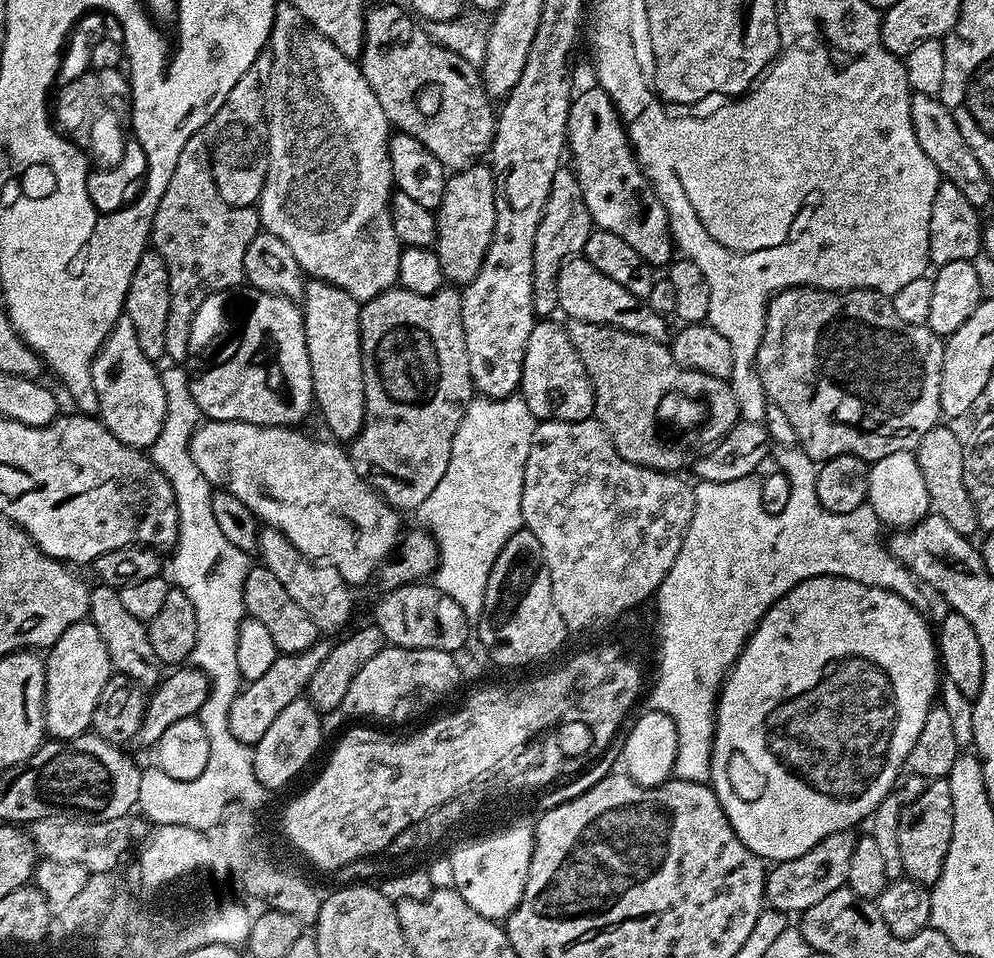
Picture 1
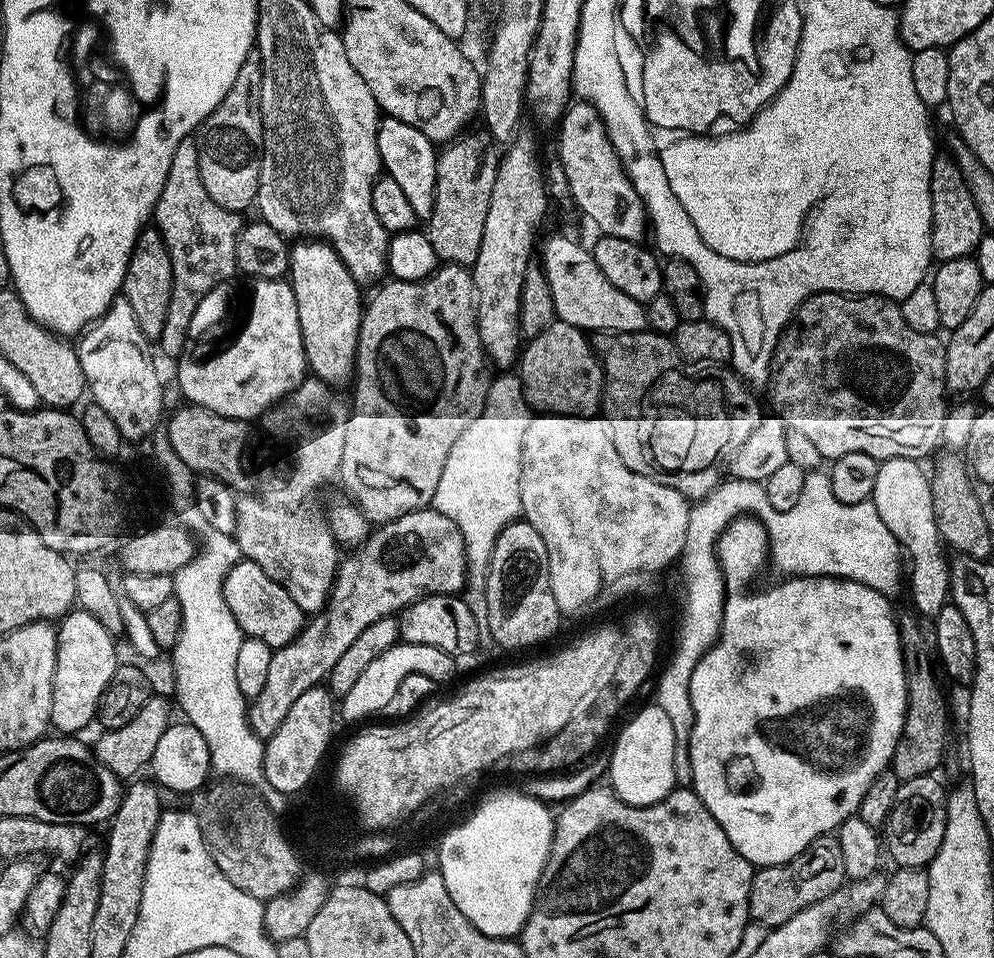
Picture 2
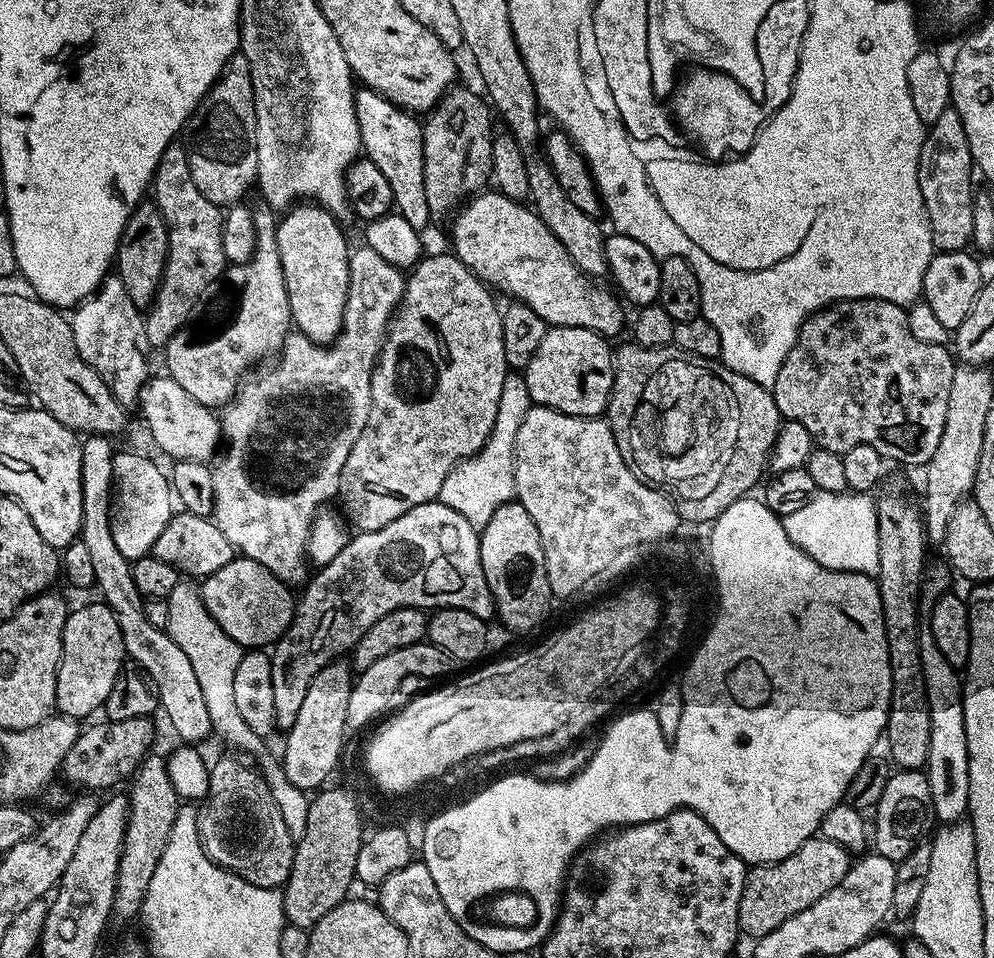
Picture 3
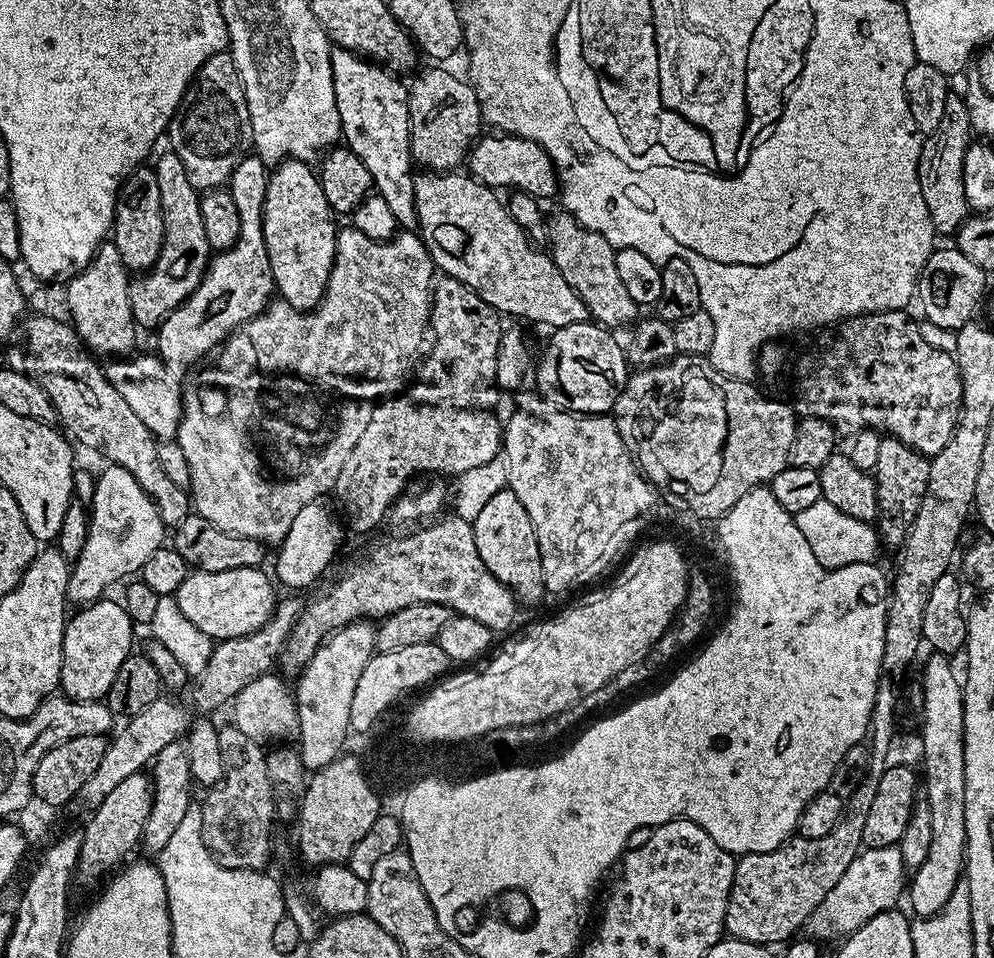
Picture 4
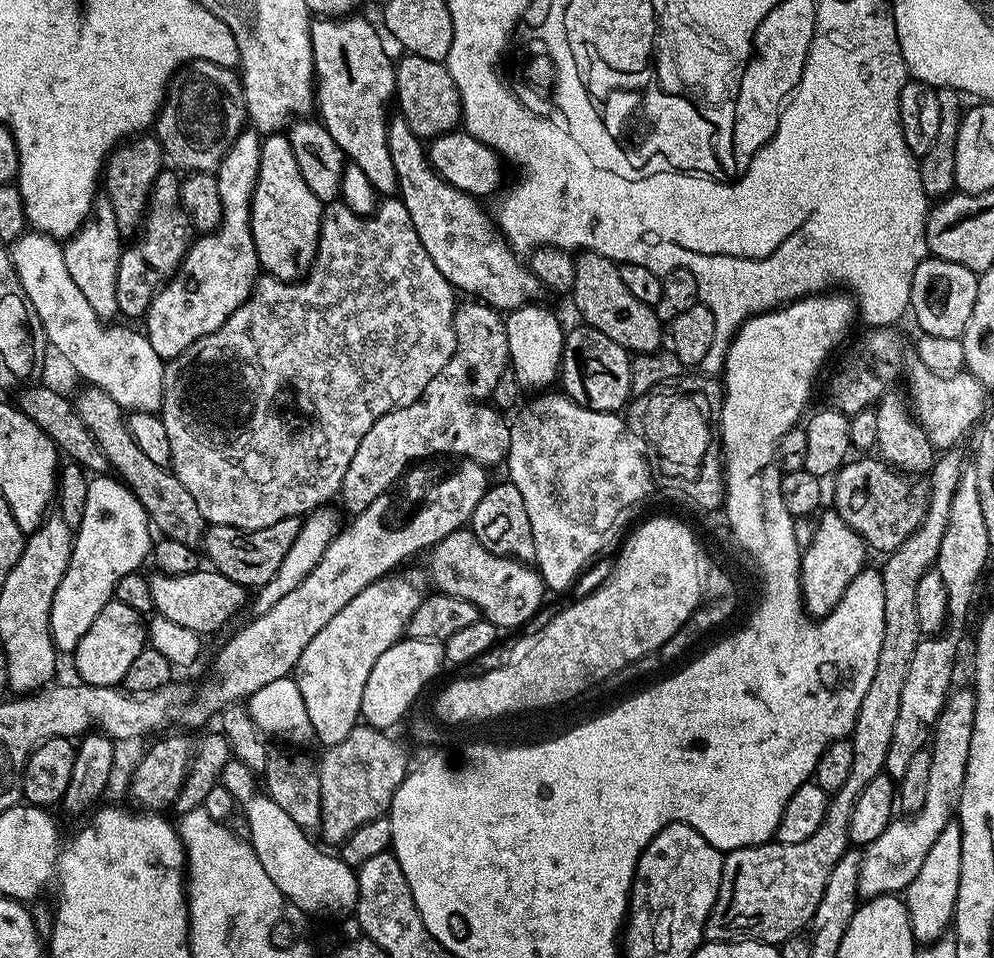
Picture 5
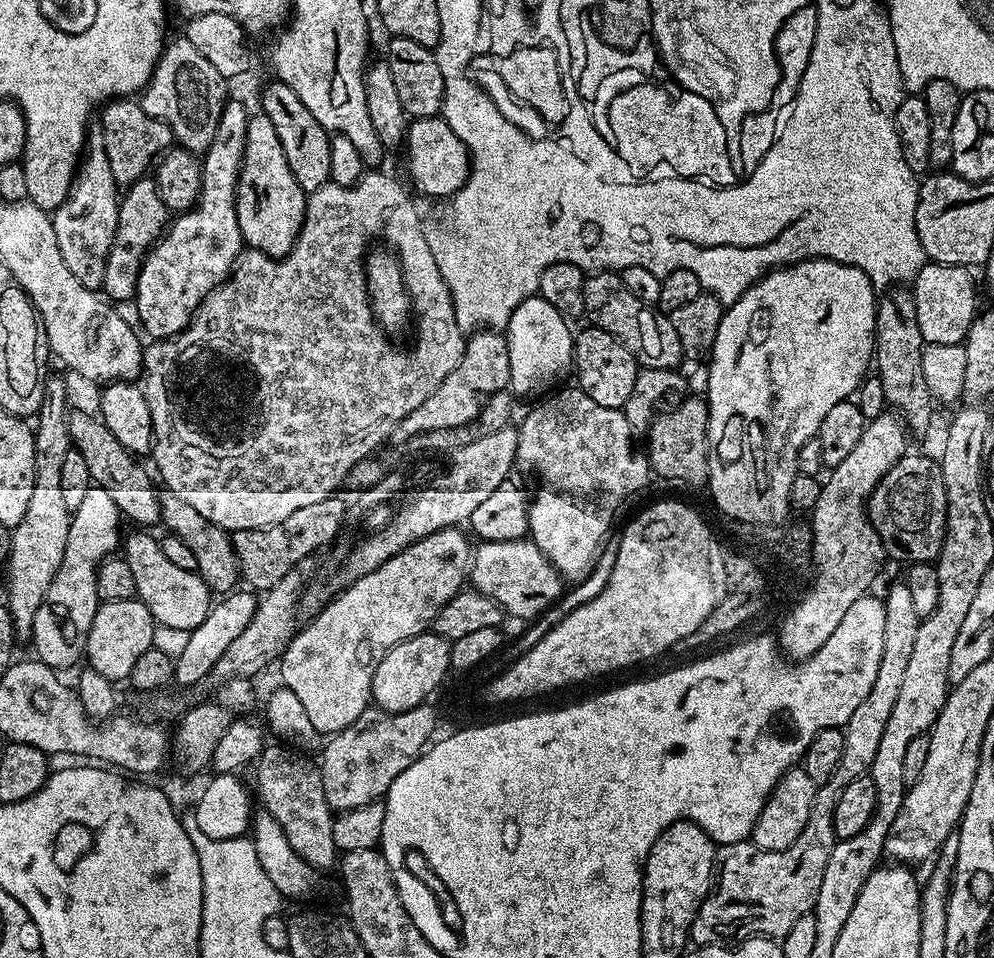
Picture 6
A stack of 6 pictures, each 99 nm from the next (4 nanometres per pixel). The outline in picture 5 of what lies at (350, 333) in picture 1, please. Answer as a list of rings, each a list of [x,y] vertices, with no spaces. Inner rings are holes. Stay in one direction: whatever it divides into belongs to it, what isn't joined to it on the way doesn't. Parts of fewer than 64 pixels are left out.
[[[269,135],[260,145],[260,169],[250,213],[252,241],[261,269],[267,275],[296,282],[312,271],[320,236],[322,201],[306,186],[287,135],[276,135]]]

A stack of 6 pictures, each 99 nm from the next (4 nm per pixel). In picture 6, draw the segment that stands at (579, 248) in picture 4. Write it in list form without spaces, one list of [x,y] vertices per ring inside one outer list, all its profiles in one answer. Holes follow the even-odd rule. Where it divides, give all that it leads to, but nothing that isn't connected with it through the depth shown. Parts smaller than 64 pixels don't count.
[[[600,270],[589,275],[584,281],[584,316],[595,327],[606,330],[636,359],[637,365],[646,368],[675,368],[681,367],[680,360],[685,359],[682,346],[678,342],[678,334],[669,331],[666,338],[668,344],[660,337],[660,328],[656,325],[657,313],[647,304],[640,304],[626,291],[626,286],[611,271]]]

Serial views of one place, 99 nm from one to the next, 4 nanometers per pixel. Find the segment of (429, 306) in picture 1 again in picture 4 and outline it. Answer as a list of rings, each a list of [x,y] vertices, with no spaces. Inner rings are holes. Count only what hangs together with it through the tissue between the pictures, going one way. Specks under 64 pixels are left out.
[[[455,278],[435,281],[430,321],[430,332],[434,339],[426,359],[419,365],[420,381],[417,384],[409,383],[403,392],[389,396],[373,407],[370,422],[366,422],[366,430],[362,430],[362,438],[358,438],[358,446],[350,450],[350,458],[346,458],[346,466],[342,466],[336,479],[334,496],[351,531],[353,528],[356,532],[372,532],[383,520],[385,522],[392,505],[402,496],[405,491],[403,488],[411,476],[419,472],[437,472],[440,475],[437,477],[455,478],[466,470],[486,466],[486,462],[501,455],[502,422],[496,416],[498,387],[495,378],[502,331],[499,319],[501,317],[496,309],[491,308],[462,281]]]

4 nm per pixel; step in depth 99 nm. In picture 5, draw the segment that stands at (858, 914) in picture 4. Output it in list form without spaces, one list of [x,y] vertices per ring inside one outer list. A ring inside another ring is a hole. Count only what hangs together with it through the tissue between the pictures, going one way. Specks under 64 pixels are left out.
[[[975,691],[954,692],[945,699],[944,708],[934,725],[936,737],[930,741],[932,761],[930,762],[930,790],[926,790],[926,802],[918,815],[904,822],[908,824],[899,824],[899,822],[888,824],[884,833],[874,838],[874,842],[870,842],[863,849],[860,861],[861,897],[871,898],[903,893],[908,884],[918,877],[926,854],[929,853],[939,832],[950,819],[946,815],[946,804],[957,803],[958,793],[964,785],[976,713]]]

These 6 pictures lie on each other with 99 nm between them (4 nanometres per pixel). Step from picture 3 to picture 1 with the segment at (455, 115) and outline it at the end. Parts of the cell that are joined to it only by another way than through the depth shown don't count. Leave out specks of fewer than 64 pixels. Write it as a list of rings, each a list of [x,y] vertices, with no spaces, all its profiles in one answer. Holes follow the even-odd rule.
[[[477,162],[453,171],[444,181],[444,193],[436,213],[434,250],[442,262],[442,274],[452,286],[463,286],[478,278],[486,250],[494,238],[496,221],[496,178],[487,163]]]

